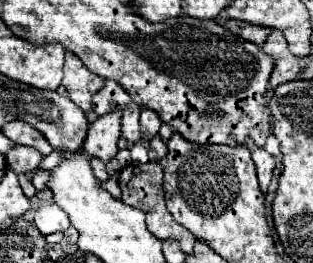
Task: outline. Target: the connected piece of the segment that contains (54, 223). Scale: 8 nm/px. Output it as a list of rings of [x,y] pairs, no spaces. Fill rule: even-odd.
[[[44,204],[34,214],[34,226],[40,230],[40,234],[48,236],[52,232],[64,232],[70,228],[70,220],[58,204]]]

